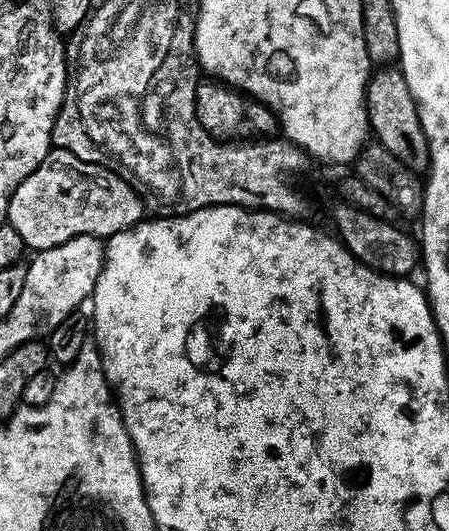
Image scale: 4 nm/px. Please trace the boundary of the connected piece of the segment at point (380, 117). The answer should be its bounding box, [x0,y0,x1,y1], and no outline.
[364,64,428,172]

